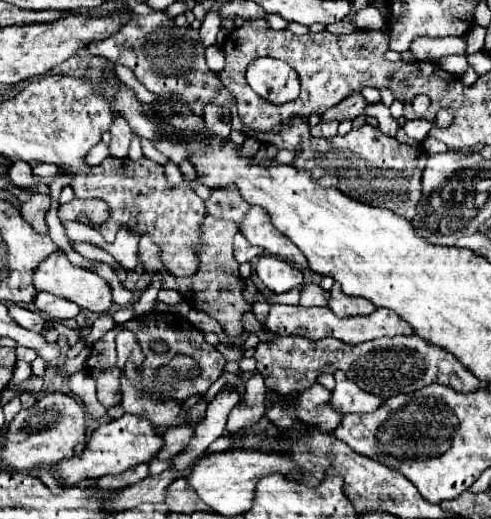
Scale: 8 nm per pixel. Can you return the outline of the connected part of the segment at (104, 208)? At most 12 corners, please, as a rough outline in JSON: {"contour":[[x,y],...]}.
{"contour":[[72,200],[60,204],[62,222],[88,216],[94,226],[110,220],[104,200]]}

